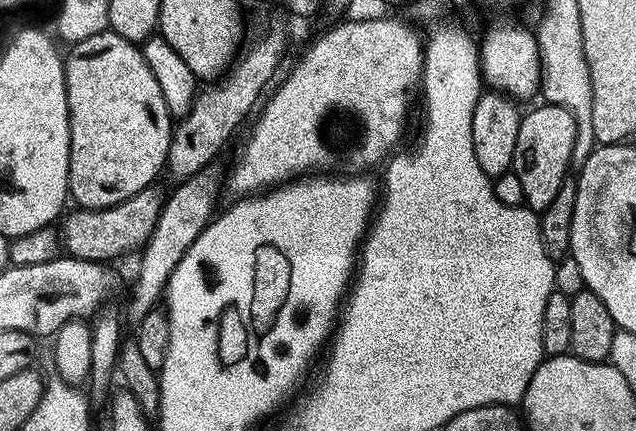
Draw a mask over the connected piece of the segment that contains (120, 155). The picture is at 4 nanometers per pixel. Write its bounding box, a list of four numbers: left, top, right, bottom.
[65,29,172,208]

